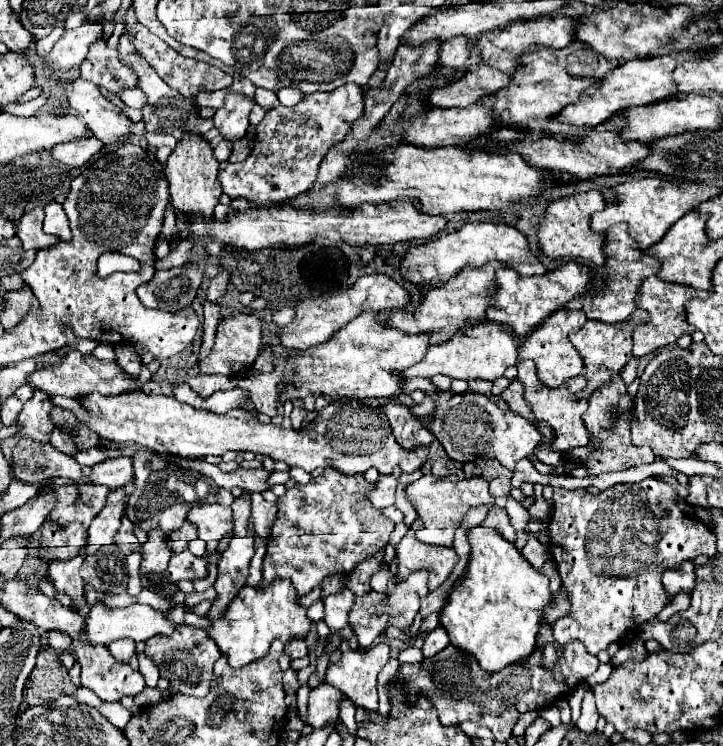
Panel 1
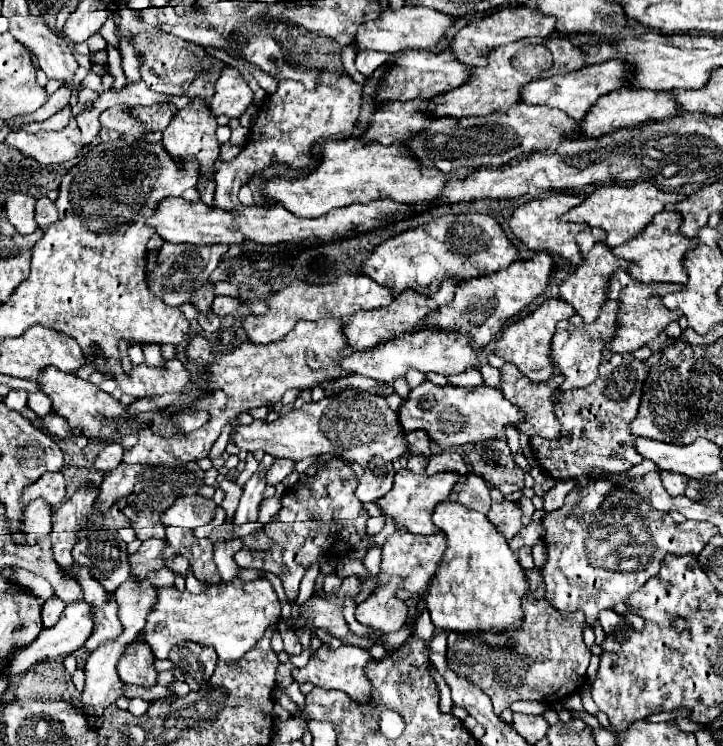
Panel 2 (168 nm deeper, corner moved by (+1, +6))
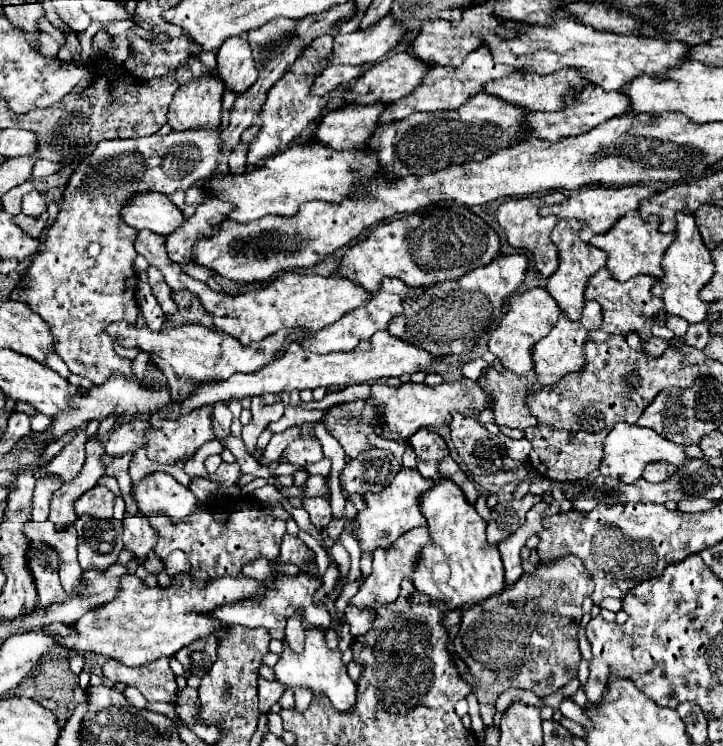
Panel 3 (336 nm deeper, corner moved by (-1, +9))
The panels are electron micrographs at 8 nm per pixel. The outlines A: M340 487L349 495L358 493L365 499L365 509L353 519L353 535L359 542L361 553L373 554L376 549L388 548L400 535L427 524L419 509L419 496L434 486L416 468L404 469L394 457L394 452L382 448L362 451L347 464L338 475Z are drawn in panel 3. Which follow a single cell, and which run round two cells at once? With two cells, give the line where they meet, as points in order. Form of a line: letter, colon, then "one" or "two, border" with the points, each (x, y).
A: two, border (401, 467), (390, 483), (381, 490), (378, 492), (368, 491), (362, 495)

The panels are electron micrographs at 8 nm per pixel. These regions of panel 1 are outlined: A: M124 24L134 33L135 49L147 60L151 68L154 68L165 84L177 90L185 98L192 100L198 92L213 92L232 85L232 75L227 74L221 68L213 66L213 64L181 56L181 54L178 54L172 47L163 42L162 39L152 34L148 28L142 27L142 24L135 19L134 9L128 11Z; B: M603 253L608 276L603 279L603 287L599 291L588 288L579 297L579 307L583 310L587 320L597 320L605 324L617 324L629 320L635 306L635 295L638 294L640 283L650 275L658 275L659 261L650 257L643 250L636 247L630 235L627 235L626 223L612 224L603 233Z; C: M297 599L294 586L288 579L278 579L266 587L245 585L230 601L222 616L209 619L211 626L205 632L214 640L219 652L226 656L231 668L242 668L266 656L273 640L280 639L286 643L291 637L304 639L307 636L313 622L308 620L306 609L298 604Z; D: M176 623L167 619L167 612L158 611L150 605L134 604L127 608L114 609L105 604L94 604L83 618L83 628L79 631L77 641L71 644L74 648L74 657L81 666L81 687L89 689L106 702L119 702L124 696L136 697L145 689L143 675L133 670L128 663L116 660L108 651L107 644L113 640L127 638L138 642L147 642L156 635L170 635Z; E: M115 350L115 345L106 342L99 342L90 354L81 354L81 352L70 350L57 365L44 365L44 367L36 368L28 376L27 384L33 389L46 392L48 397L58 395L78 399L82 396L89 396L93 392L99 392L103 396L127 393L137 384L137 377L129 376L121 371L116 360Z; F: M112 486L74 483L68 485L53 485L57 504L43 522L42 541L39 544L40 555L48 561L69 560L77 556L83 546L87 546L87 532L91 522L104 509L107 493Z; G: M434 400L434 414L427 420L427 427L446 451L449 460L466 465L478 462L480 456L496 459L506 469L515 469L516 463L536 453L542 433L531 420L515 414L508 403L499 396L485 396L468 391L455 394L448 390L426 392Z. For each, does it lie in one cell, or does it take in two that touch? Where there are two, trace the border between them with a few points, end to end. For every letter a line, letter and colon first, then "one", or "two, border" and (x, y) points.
A: one
B: one
C: one
D: two, border (76, 641), (83, 645), (106, 645)
E: two, border (91, 352), (99, 359), (104, 358), (116, 361)
F: one
G: one

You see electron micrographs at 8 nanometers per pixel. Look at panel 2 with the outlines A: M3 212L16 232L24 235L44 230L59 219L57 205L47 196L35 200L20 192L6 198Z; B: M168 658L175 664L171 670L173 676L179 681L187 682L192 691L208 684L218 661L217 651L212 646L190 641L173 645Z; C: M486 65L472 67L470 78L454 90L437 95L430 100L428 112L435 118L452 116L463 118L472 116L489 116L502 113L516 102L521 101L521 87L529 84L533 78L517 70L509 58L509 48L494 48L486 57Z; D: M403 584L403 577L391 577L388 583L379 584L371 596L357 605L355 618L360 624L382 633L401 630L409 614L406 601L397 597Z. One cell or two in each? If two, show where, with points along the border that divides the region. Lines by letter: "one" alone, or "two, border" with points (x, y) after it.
A: two, border (36, 200), (34, 219), (41, 229)
B: one
C: one
D: one

